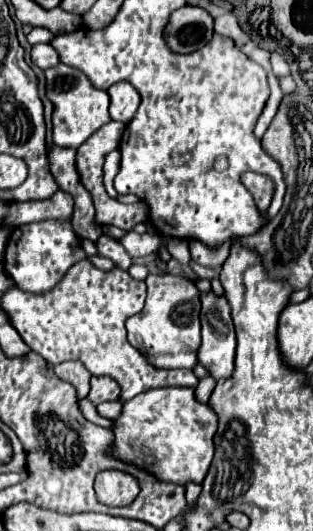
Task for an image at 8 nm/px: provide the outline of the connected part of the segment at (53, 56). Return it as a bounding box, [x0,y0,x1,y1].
[31,45,61,69]

